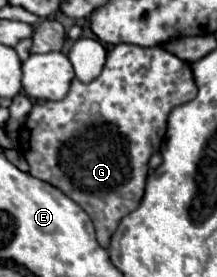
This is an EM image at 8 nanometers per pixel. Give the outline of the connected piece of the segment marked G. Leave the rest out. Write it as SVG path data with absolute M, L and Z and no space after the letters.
M116 45L108 51L106 55L106 65L100 73L98 79L90 81L90 83L82 83L78 79L72 81L72 87L68 91L68 95L62 99L62 101L46 101L46 103L34 103L32 105L32 111L28 115L28 119L24 121L24 125L20 127L18 131L18 143L20 143L20 149L22 149L22 155L26 157L28 165L30 165L30 175L36 177L36 179L42 179L54 187L58 187L64 195L68 195L72 201L76 201L92 219L94 227L96 227L96 237L98 237L98 243L106 249L108 243L110 243L110 237L112 233L116 231L120 219L124 215L128 215L130 211L134 211L144 195L144 185L146 185L146 175L148 175L148 159L150 155L154 153L154 145L156 149L160 149L162 141L164 141L164 135L166 135L166 119L168 119L168 113L172 111L172 107L176 105L182 105L182 103L188 103L196 97L196 83L194 83L194 75L192 75L192 69L186 61L178 59L174 53L166 51L164 47L138 47L138 45Z

